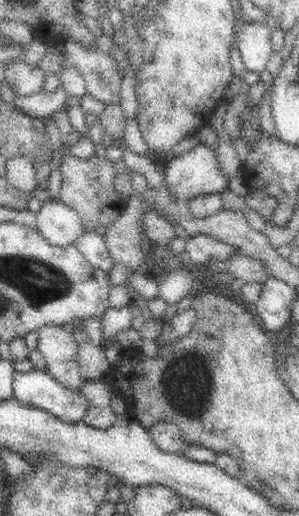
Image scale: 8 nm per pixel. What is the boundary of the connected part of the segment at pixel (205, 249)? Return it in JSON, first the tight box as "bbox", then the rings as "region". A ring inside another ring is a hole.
{"bbox":[186,235,240,262],"region":[[[203,235],[193,236],[189,238],[186,246],[186,253],[190,256],[192,262],[202,261],[204,259],[211,259],[218,262],[227,261],[231,256],[240,253],[238,247],[233,247],[228,243],[218,241]]]}

